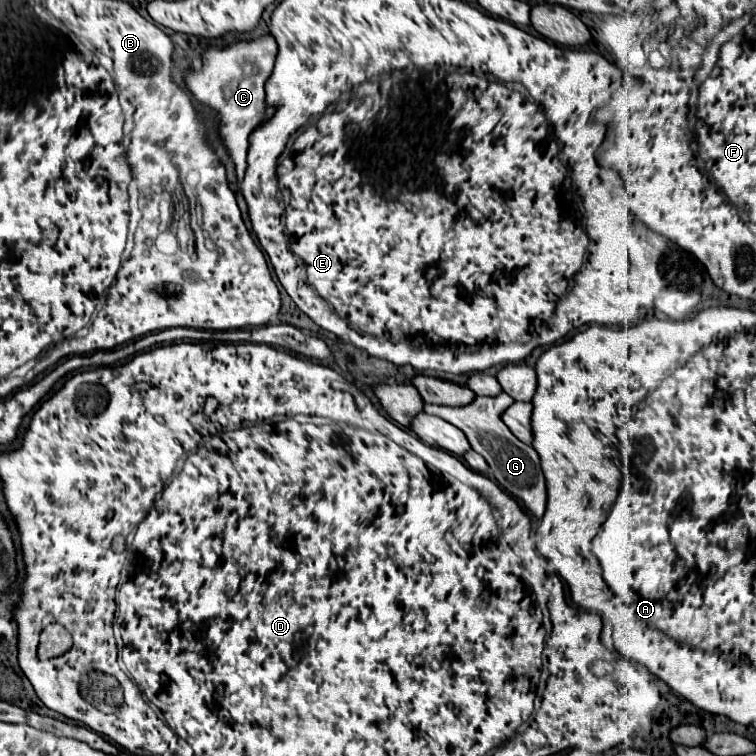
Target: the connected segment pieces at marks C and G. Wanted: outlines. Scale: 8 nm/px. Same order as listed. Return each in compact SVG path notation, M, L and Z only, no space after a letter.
M265 35L257 41L239 41L227 49L209 49L203 55L203 69L189 71L185 81L187 89L203 105L211 107L217 113L221 139L225 141L231 159L237 167L237 177L241 181L241 171L245 169L249 135L251 131L271 115L271 109L265 105L265 81L269 79L275 63L275 39Z
M499 393L495 397L477 397L473 403L465 405L465 407L441 407L441 405L425 405L425 413L429 415L437 415L445 421L449 421L451 425L459 427L465 431L473 451L477 451L479 455L483 455L497 479L497 483L511 493L513 497L517 497L519 501L523 501L523 505L527 507L527 511L535 517L541 519L543 511L545 511L545 501L547 501L547 491L545 491L545 475L541 471L541 463L539 463L539 455L531 445L521 443L511 431L509 427L503 423L501 415L507 407L513 405L513 399L507 393Z

